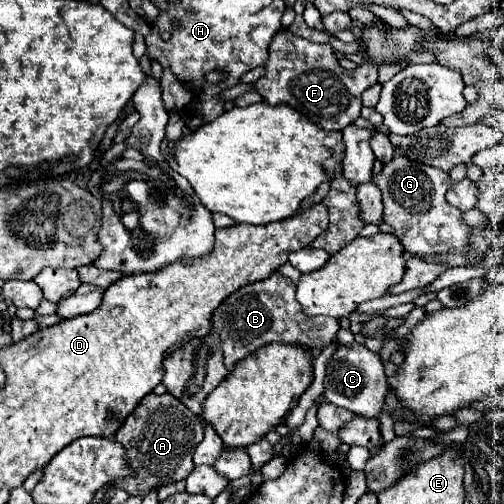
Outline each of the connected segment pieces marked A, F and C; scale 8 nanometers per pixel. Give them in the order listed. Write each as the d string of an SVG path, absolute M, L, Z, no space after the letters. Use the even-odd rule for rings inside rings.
M148 394L124 420L114 438L124 444L130 458L130 466L134 466L136 470L136 476L114 482L114 486L124 488L128 494L144 496L148 490L152 490L162 482L188 478L190 470L194 468L192 462L194 450L204 438L202 418L190 412L172 394L162 394L162 396Z
M286 28L272 38L268 54L266 74L256 80L256 90L264 96L264 102L288 104L328 132L344 130L352 124L360 116L362 92L378 82L378 70L372 62L346 70L340 66L330 44L314 44Z
M356 342L350 344L348 348L342 346L326 362L324 398L328 398L336 406L342 406L366 418L376 418L382 412L386 394L388 394L388 382L386 382L384 364L380 360L380 354L368 350L366 346L360 346Z

